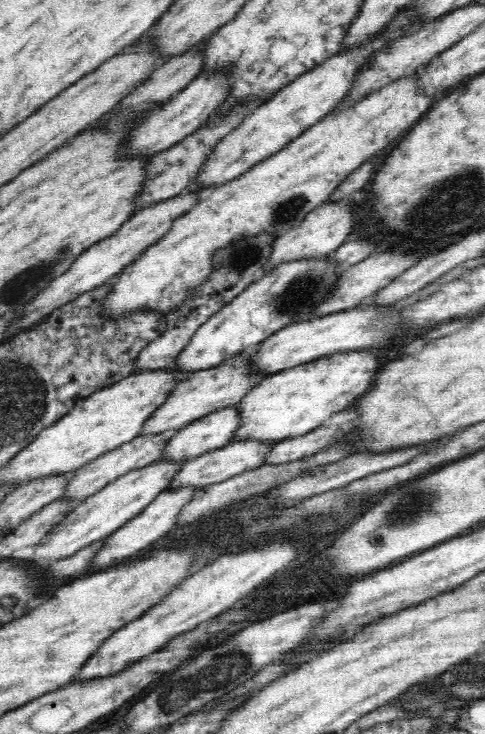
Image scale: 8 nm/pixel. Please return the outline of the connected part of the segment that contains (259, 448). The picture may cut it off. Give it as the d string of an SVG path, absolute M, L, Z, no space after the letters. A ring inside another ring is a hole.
M232 439L221 449L211 450L182 464L180 470L176 472L174 480L170 482L168 490L178 490L178 488L185 486L204 488L224 482L229 478L242 474L242 472L260 468L266 462L266 458L270 456L275 443L274 441L258 441L256 439Z

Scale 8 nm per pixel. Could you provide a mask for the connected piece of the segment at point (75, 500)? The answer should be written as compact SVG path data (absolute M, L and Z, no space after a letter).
M170 433L140 434L134 440L102 454L96 460L85 464L82 468L72 473L72 478L70 478L68 486L66 486L67 490L62 494L62 497L70 501L70 507L76 508L86 498L103 490L109 482L120 478L120 476L131 470L139 469L158 461L162 456L162 452L164 452L164 448L166 448L166 444L170 442L170 435Z

